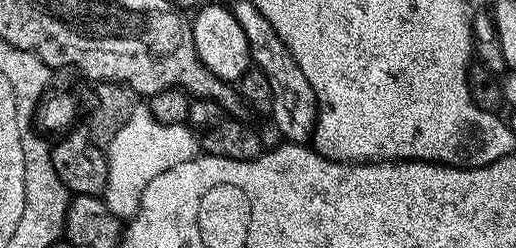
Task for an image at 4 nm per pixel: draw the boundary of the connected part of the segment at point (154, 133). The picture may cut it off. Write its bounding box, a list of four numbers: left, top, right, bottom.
[104,104,200,217]

